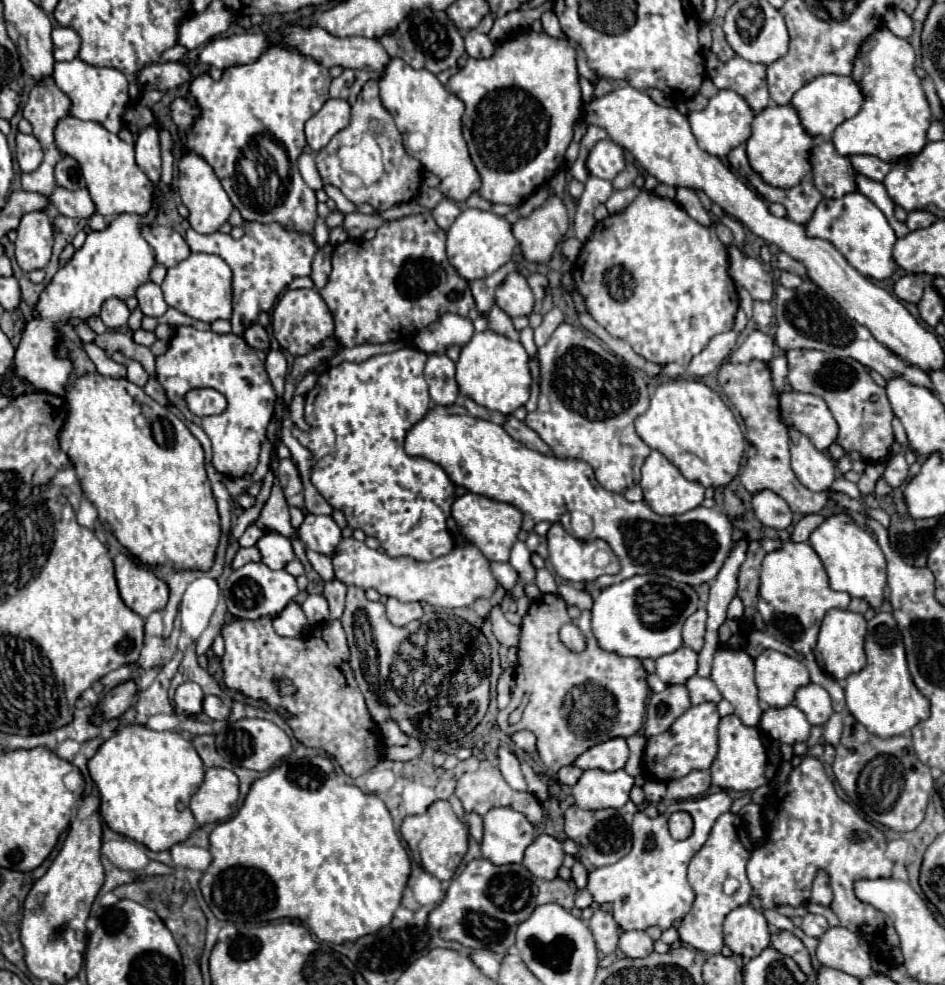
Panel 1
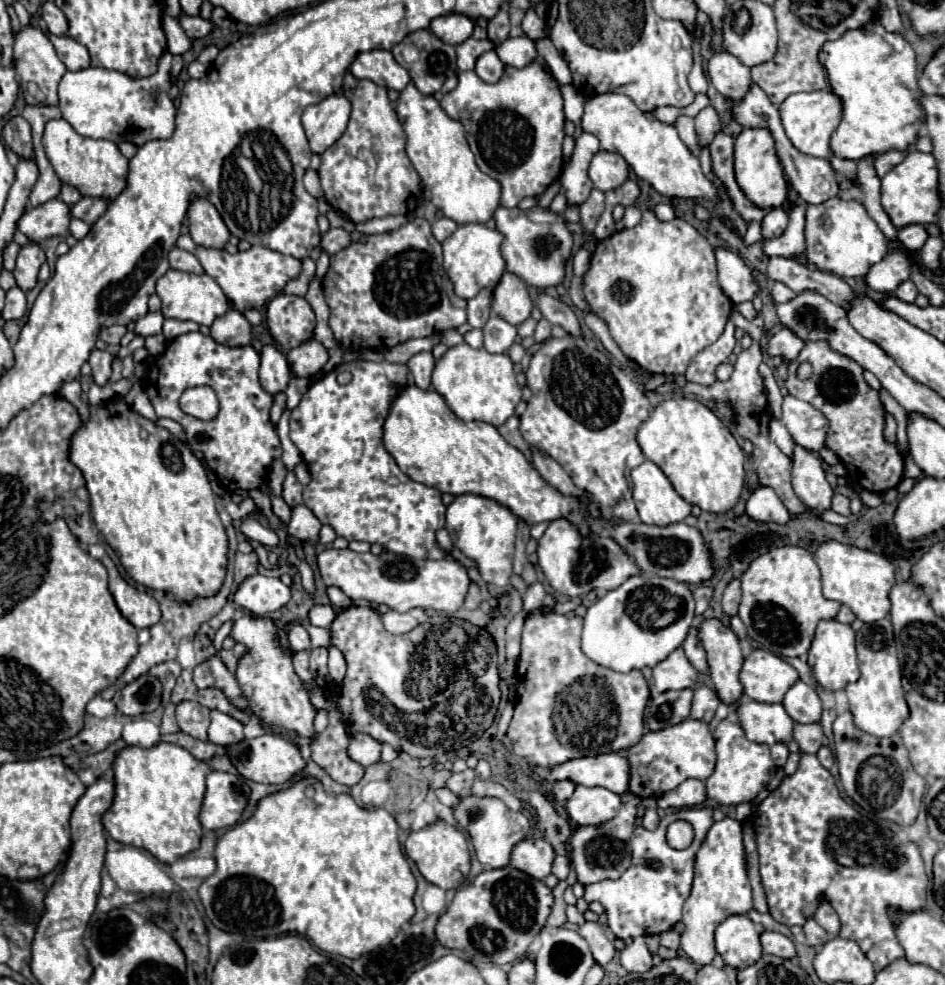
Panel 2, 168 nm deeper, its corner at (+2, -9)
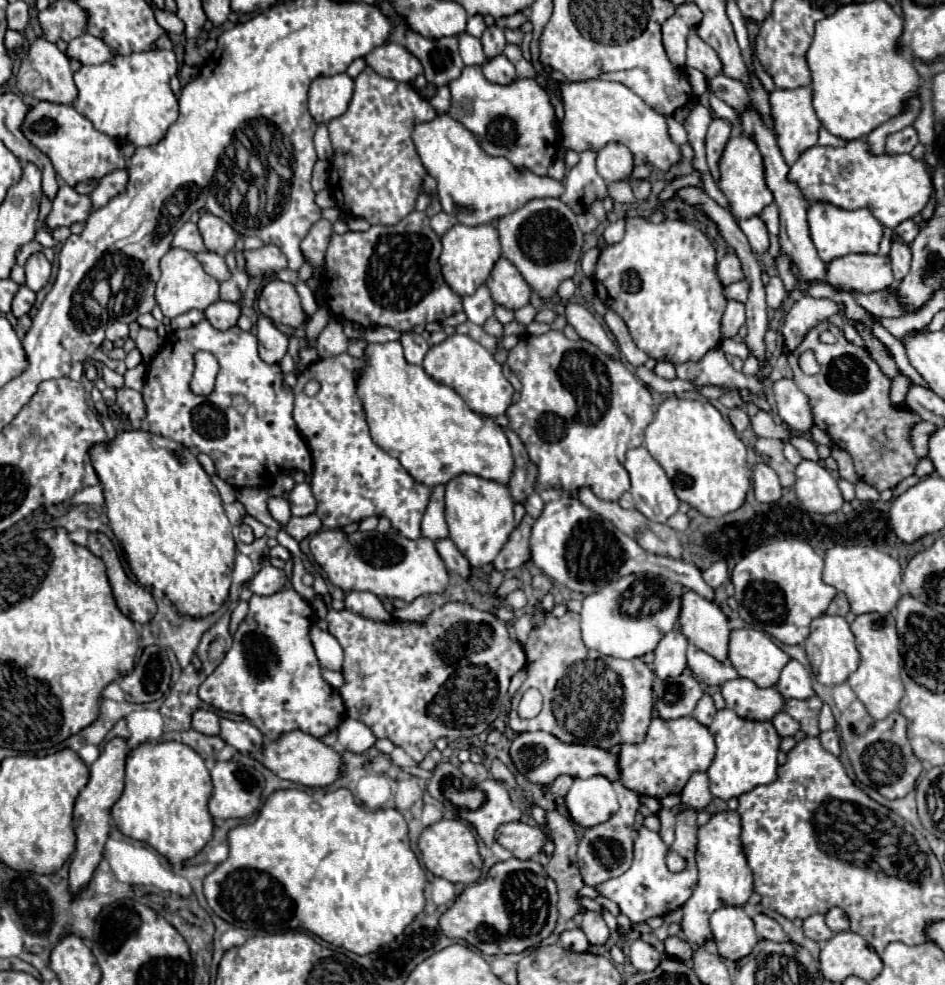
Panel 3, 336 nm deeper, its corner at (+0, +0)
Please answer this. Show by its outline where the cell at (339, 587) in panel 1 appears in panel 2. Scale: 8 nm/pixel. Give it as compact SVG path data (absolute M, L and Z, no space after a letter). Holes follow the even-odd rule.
M307 624L307 632L309 632L309 636L311 636L311 648L319 648L319 646L323 646L323 648L329 648L331 646L331 638L329 638L329 630L325 630L325 628L313 628L311 624Z

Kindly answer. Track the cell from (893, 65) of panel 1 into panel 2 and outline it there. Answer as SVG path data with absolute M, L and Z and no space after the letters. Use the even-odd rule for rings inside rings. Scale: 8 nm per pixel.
M879 20L847 30L839 40L823 44L819 62L827 70L829 90L841 98L843 116L831 136L831 152L839 158L859 160L867 154L907 150L925 120L917 86L915 52L899 32L887 32Z

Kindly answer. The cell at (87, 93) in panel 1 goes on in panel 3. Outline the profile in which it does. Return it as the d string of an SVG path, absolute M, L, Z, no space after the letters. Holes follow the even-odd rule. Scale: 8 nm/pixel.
M147 51L133 55L115 55L101 65L83 65L73 73L77 99L71 103L83 117L87 117L97 131L131 141L135 147L153 145L177 121L177 97L169 87L169 79L177 73L177 57L173 51Z

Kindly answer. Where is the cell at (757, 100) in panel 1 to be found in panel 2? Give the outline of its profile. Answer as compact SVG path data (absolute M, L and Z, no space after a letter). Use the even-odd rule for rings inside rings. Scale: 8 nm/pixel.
M717 52L707 62L707 78L727 98L741 100L751 86L751 70L729 52Z

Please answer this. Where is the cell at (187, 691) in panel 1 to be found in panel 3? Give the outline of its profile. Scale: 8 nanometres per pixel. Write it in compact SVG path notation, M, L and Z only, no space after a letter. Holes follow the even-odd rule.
M195 709L191 725L195 731L201 731L205 735L217 735L219 733L219 715L209 709Z

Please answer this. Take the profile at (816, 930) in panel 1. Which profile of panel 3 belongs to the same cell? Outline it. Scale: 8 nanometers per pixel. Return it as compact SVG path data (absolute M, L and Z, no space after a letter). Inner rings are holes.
M811 915L811 917L807 917L805 923L803 923L803 931L805 931L805 935L809 939L819 941L819 943L823 943L823 941L827 941L827 939L833 937L833 931L825 925L825 917L823 915Z

